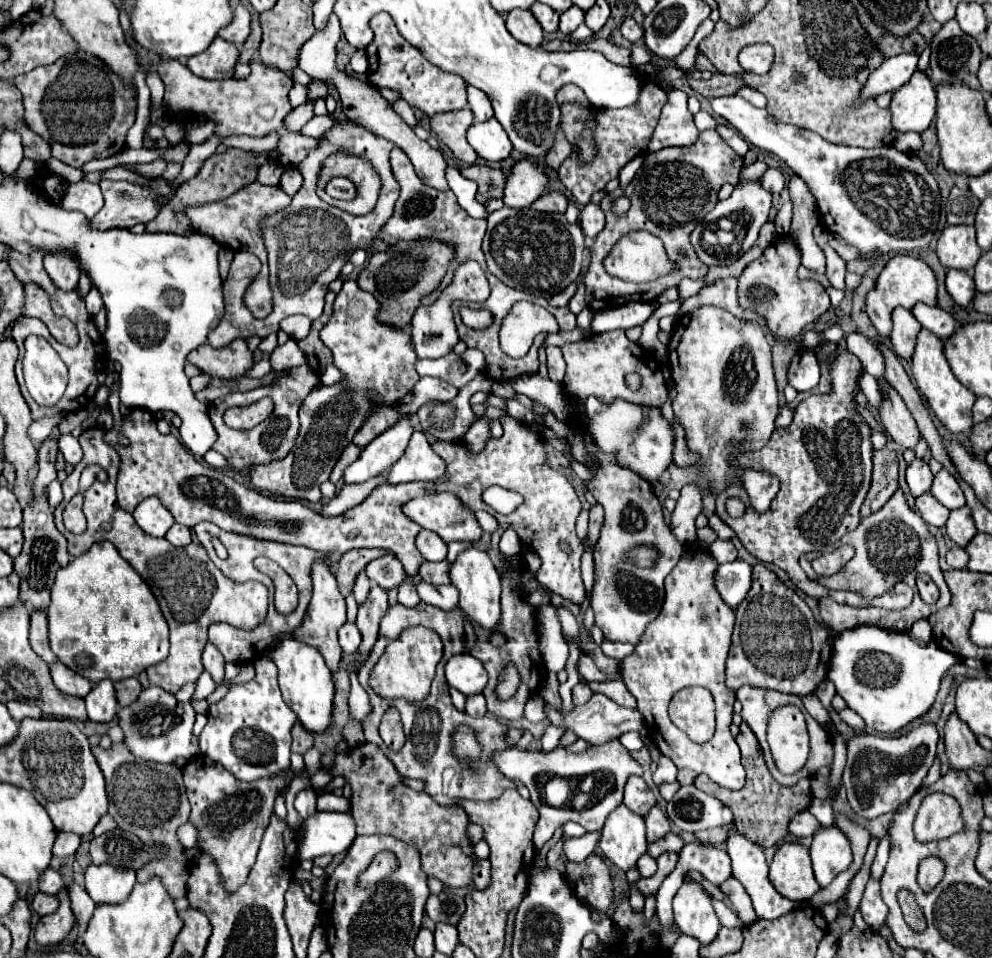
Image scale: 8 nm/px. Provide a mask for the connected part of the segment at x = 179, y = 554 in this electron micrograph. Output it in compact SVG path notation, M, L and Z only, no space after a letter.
M91 426L79 436L81 448L83 448L83 460L73 468L73 472L63 482L63 498L73 498L79 492L79 476L83 468L97 464L107 472L107 480L93 484L83 492L83 512L87 518L87 530L83 534L71 534L63 522L61 522L61 510L63 502L55 508L55 524L59 532L69 542L69 554L81 556L91 548L91 544L109 540L117 552L135 568L137 574L149 584L151 592L155 594L161 612L169 624L171 630L171 652L169 656L147 668L147 676L151 684L161 686L163 690L175 694L185 686L187 682L197 682L199 674L203 672L201 664L201 650L207 642L207 628L213 622L227 622L243 630L253 630L259 626L259 622L267 616L267 588L259 582L235 582L227 578L223 572L217 570L217 566L209 560L203 546L191 542L189 546L173 546L165 538L153 538L145 534L139 528L139 534L121 534L115 530L113 514L117 510L115 500L115 476L121 462L119 452L105 442L105 428L103 426Z

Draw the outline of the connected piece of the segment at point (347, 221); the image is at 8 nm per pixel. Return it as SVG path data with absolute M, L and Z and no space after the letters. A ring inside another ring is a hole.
M353 122L349 124L335 124L335 130L329 130L325 134L325 142L315 154L307 156L307 162L303 162L301 174L303 174L303 186L299 192L293 196L293 202L287 210L281 210L279 214L273 214L271 218L263 220L263 236L265 236L265 246L271 258L271 292L273 292L273 312L263 318L255 320L249 310L245 310L243 296L237 292L237 282L223 282L223 296L225 296L225 314L215 330L211 330L207 344L213 348L223 348L229 342L241 338L249 340L251 336L265 338L271 332L279 330L279 322L291 314L303 314L311 320L317 320L323 314L325 306L325 294L327 294L327 284L333 282L345 262L349 260L351 252L357 248L367 248L375 238L383 222L391 218L395 200L399 198L399 184L395 182L389 166L389 152L393 144L387 142L385 138L375 138L375 134L363 130L361 126L355 126ZM339 152L347 152L359 158L365 158L371 162L373 170L381 178L381 192L377 206L373 212L365 216L353 216L345 212L317 212L317 180L319 172L323 168L323 162Z

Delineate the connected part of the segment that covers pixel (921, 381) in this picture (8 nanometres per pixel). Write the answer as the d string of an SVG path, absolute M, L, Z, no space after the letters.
M921 328L921 332L917 334L917 346L911 358L911 376L915 380L915 386L921 390L921 394L925 394L929 408L935 412L935 416L941 420L941 424L947 430L965 432L973 426L971 408L975 402L975 394L955 378L943 356L943 342L925 328Z

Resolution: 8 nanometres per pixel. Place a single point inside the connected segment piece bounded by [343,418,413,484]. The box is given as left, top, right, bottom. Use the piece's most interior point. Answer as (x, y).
(386, 449)

